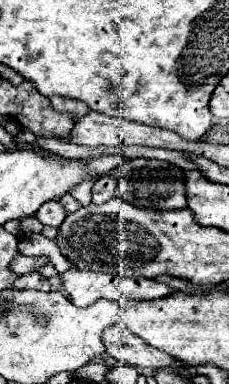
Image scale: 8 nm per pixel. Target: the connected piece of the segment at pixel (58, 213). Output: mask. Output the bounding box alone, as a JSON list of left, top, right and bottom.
[37,201,67,227]

